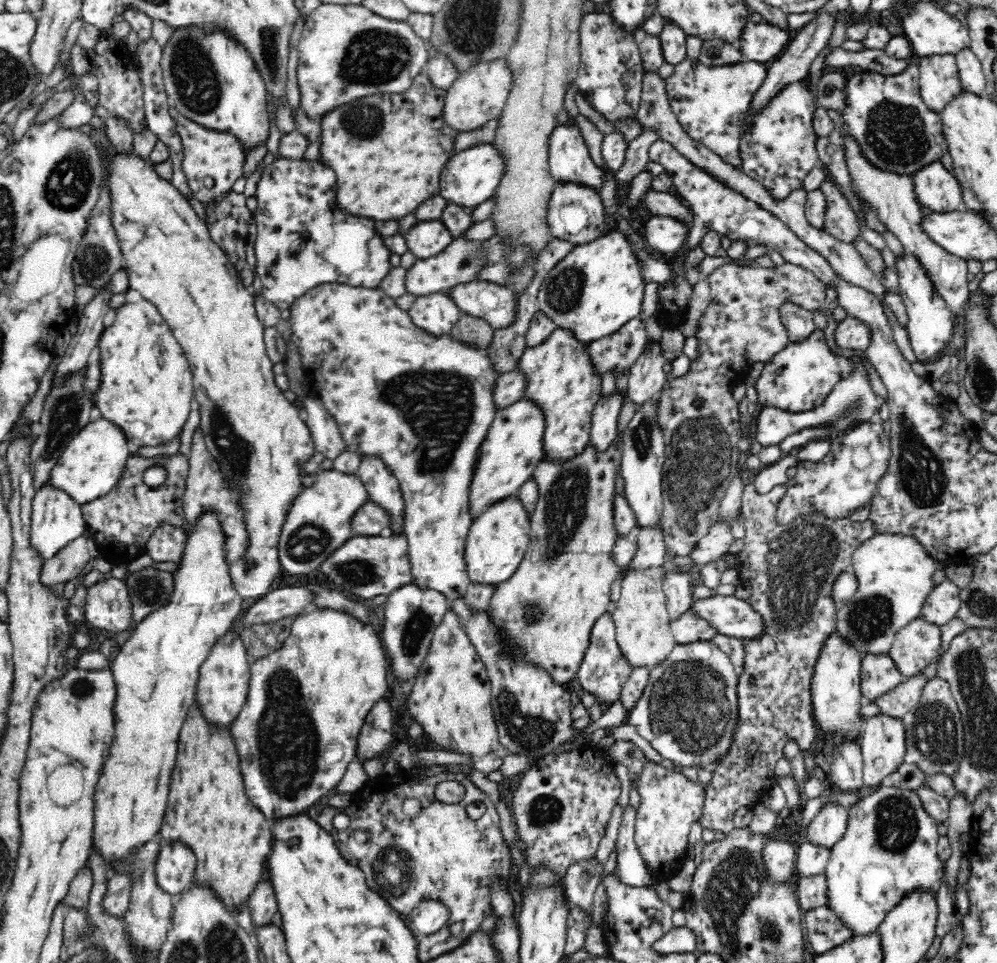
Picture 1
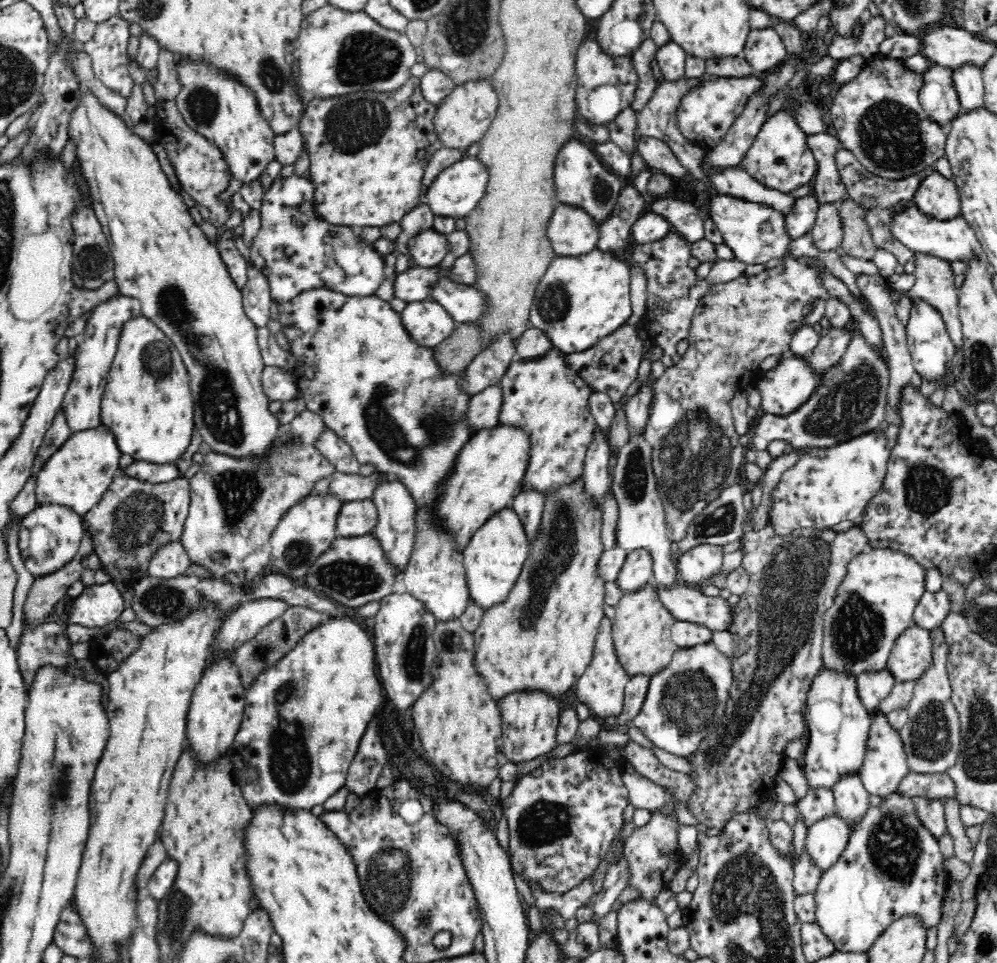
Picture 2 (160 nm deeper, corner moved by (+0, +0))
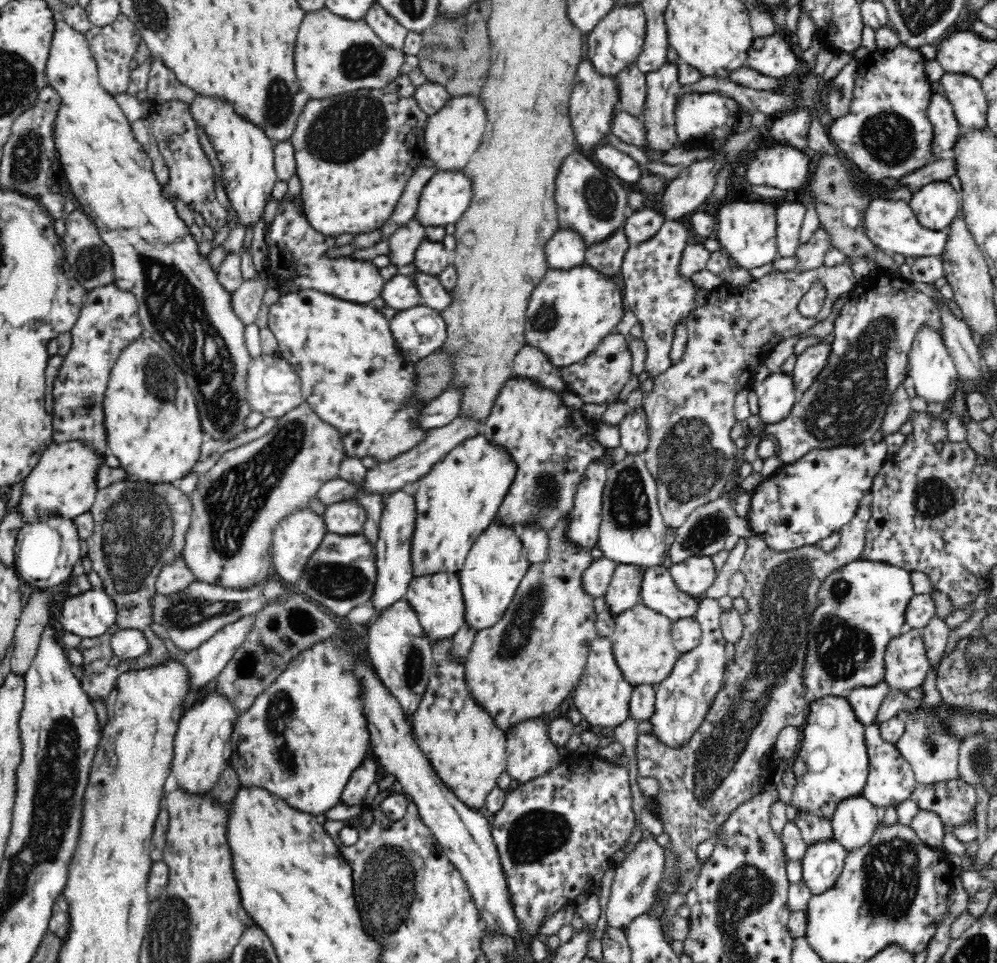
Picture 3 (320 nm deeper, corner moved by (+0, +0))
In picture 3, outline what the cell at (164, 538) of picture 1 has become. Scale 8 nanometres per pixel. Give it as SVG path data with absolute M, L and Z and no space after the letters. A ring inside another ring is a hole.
M182 554L175 556L158 571L155 587L158 593L175 593L195 579Z

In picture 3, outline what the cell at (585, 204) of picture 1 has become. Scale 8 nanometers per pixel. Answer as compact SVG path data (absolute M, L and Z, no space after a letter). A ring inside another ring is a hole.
M559 227L546 242L546 261L554 269L569 269L585 262L588 248L585 237L574 228Z

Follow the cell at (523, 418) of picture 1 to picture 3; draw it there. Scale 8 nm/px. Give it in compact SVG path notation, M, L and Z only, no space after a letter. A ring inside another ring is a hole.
M484 434L465 440L437 462L434 468L418 481L418 490L415 494L417 518L412 542L413 574L459 571L475 538L494 522L517 472L518 465L513 455L505 447L487 439Z

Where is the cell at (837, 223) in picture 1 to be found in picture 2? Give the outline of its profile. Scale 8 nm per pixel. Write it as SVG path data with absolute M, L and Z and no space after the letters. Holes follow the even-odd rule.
M832 202L821 204L817 213L816 224L810 232L816 246L824 253L839 251L843 244L844 234L839 206Z

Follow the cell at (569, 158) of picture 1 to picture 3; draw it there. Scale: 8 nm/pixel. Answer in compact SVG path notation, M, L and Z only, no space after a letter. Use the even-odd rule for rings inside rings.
M578 148L570 151L561 162L558 176L555 181L555 202L559 215L560 228L574 228L582 234L587 241L587 246L614 234L619 226L624 226L624 220L633 213L629 208L629 198L626 188L622 188L622 182L618 176L608 176L586 157L586 154L578 152Z

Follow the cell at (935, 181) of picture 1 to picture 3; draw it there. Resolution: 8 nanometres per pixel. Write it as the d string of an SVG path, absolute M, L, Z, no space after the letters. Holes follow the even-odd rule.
M949 182L927 183L912 196L909 204L918 221L931 230L948 230L960 216L960 198Z

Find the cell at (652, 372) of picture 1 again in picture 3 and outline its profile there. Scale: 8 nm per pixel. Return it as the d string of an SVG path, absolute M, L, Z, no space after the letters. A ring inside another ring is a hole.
M638 407L628 411L619 424L619 431L621 447L628 454L643 453L649 444L649 430L644 408Z

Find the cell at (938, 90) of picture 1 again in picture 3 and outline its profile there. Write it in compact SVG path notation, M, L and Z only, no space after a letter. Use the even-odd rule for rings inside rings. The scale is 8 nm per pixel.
M932 88L927 115L934 127L933 156L951 149L962 131L958 117L954 113L954 107L946 93L942 89Z

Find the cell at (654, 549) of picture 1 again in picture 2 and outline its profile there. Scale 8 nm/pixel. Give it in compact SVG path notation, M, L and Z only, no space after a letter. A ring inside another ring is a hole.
M646 548L630 549L626 562L615 581L622 590L622 594L653 580L653 564L654 559L650 550Z

